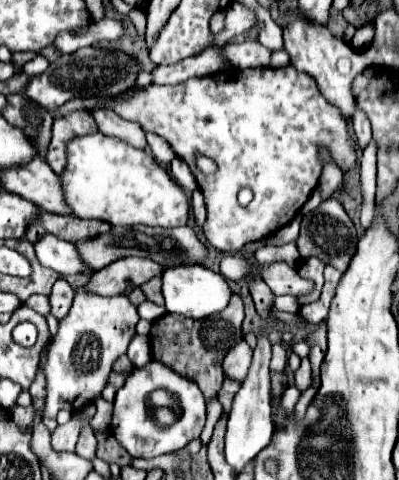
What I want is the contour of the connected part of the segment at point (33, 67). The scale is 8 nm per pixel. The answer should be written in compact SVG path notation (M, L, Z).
M36 55L32 61L28 61L28 63L22 67L22 71L24 71L26 75L34 77L34 75L40 75L42 71L46 71L46 67L48 67L48 61L46 61L42 55Z

